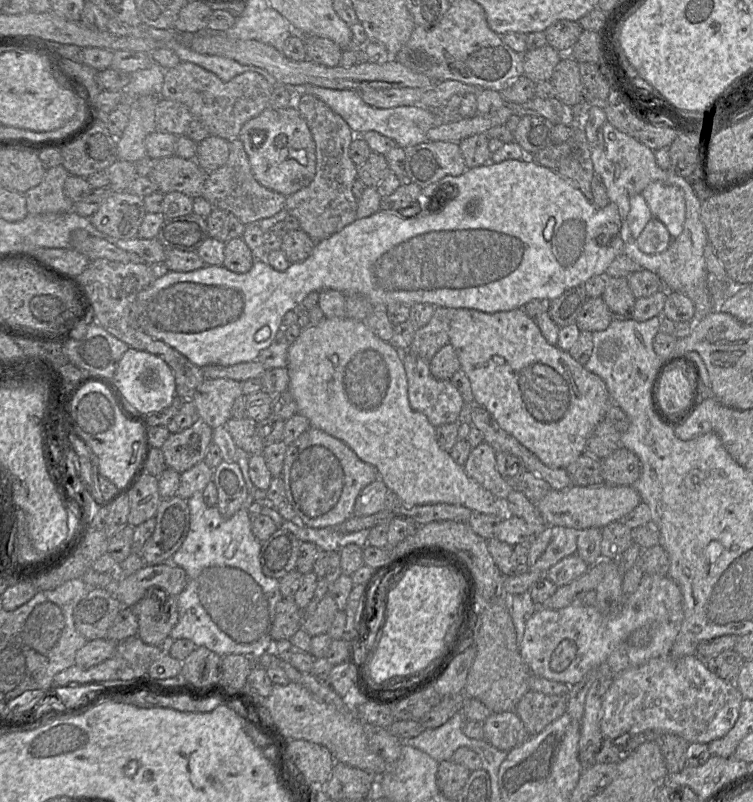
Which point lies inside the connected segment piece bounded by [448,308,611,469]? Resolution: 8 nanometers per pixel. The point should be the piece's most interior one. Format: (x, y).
(536, 392)

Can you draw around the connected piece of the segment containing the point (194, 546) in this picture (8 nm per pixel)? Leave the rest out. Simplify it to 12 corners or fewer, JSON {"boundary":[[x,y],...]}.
{"boundary":[[202,491],[170,561],[185,571],[169,641],[259,658],[283,597],[247,507]]}

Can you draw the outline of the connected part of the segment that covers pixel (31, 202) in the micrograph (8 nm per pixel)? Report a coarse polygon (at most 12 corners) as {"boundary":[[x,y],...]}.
{"boundary":[[47,168],[23,195],[28,214],[68,213],[69,172]]}

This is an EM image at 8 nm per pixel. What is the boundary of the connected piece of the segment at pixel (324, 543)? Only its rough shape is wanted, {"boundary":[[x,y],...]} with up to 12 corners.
{"boundary":[[270,504],[261,515],[278,529],[321,552],[339,552],[348,544],[367,545],[369,529],[352,533],[338,527],[311,528],[285,520]]}

